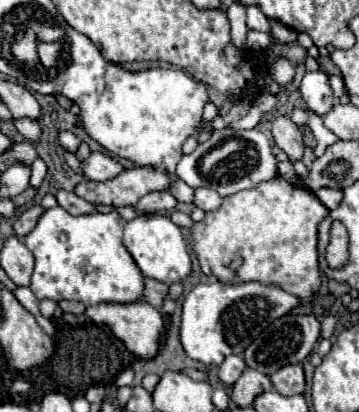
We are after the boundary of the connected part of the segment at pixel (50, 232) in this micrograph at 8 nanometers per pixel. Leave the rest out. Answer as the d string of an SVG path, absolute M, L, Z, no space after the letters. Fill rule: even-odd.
M53 207L43 211L35 229L25 237L27 249L35 257L35 271L31 277L31 291L37 299L73 299L85 305L97 303L133 303L141 299L143 293L143 275L121 243L121 235L125 229L125 221L117 211L113 213L93 213L93 215L69 215L63 207Z

